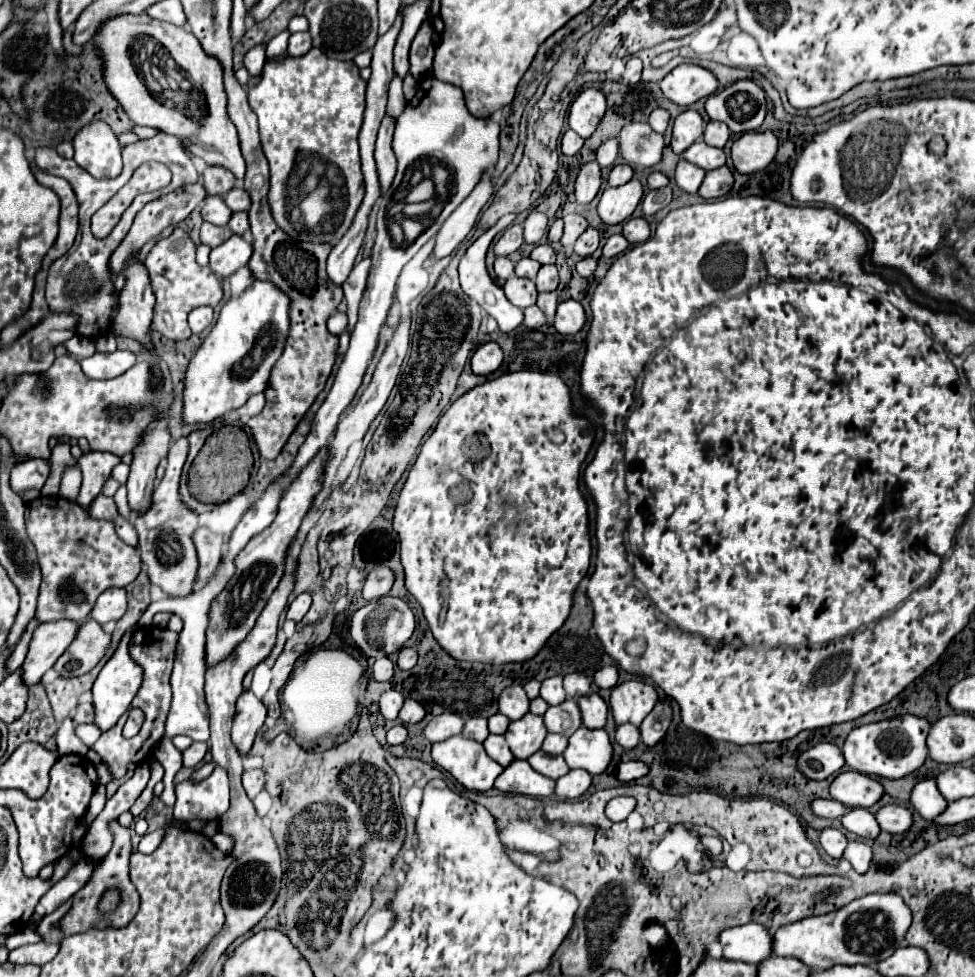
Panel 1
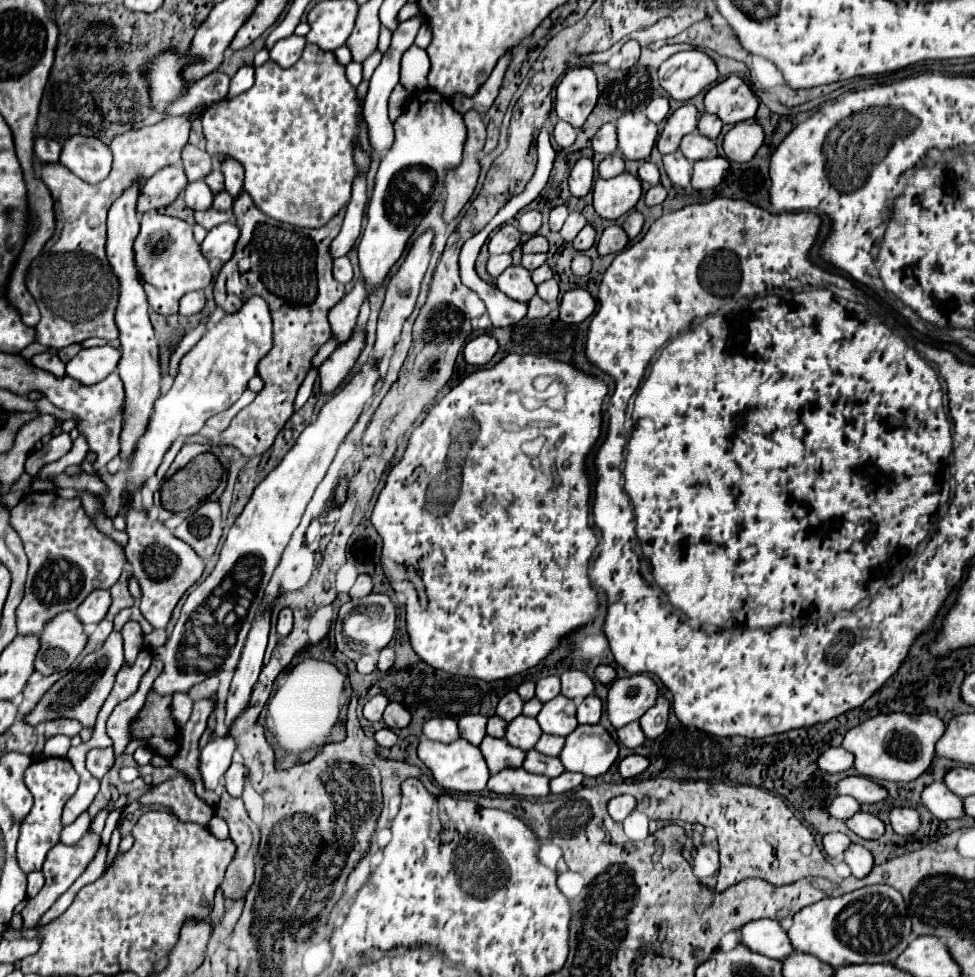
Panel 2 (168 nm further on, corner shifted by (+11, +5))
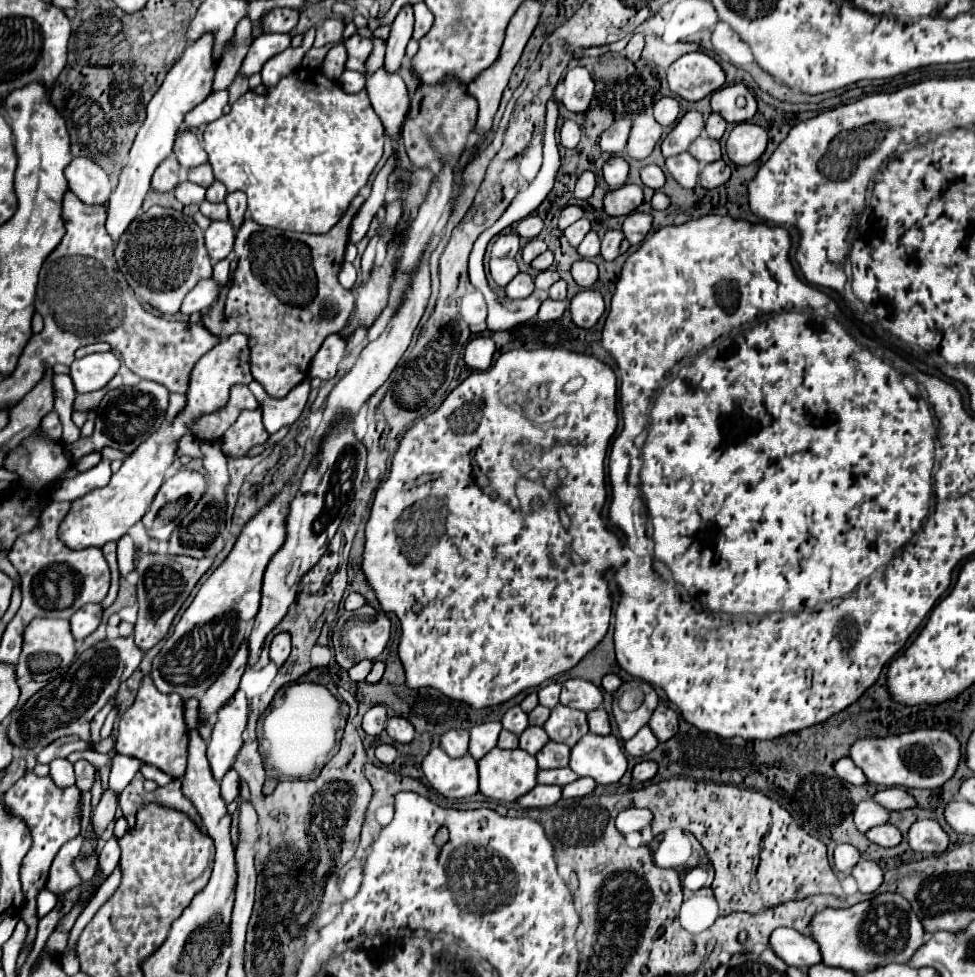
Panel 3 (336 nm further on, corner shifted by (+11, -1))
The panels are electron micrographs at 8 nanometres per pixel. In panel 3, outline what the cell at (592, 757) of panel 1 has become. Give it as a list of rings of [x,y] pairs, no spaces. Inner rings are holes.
[[[583,735],[571,749],[569,767],[579,777],[591,777],[599,785],[617,783],[627,771],[627,759],[615,735]]]

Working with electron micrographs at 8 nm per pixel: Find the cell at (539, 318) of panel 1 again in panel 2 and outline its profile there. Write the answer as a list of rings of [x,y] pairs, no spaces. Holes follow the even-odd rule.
[[[533,297],[531,301],[529,301],[529,313],[527,313],[527,317],[529,319],[539,319],[539,317],[547,317],[549,315],[549,311],[551,311],[551,305],[547,303],[547,301],[543,301],[541,297]]]

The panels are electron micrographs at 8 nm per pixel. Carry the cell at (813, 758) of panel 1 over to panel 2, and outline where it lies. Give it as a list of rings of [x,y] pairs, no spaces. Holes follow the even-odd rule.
[[[831,747],[827,749],[827,753],[823,753],[823,757],[819,757],[819,769],[827,771],[827,773],[841,773],[853,767],[853,753],[845,751],[843,747]]]

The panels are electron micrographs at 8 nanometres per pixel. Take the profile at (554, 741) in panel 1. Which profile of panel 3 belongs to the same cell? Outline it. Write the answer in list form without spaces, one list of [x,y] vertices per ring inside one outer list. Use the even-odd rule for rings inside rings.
[[[549,741],[539,753],[537,753],[537,763],[539,769],[557,769],[557,767],[567,767],[569,763],[569,747],[565,743],[555,743]]]

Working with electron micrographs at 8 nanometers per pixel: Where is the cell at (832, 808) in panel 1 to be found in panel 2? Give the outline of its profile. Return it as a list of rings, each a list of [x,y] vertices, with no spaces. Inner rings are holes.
[[[839,795],[839,797],[831,803],[829,813],[831,813],[833,817],[837,817],[837,819],[847,821],[847,819],[853,817],[855,813],[859,813],[859,809],[861,809],[861,803],[859,803],[859,801],[855,801],[853,797],[847,797],[847,795]]]

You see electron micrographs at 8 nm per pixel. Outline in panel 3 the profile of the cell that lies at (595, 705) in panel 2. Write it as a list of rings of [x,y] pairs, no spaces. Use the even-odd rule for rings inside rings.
[[[603,707],[587,713],[587,723],[589,723],[589,731],[595,733],[595,735],[607,735],[607,733],[611,733],[609,717],[607,717],[607,711]]]

